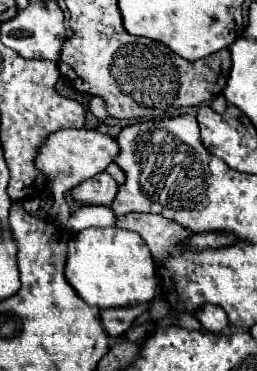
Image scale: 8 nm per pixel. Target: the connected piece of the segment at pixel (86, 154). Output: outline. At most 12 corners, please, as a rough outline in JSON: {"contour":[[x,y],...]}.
{"contour":[[52,133],[38,169],[54,193],[49,217],[64,226],[64,193],[104,173],[118,155],[110,135]]}

